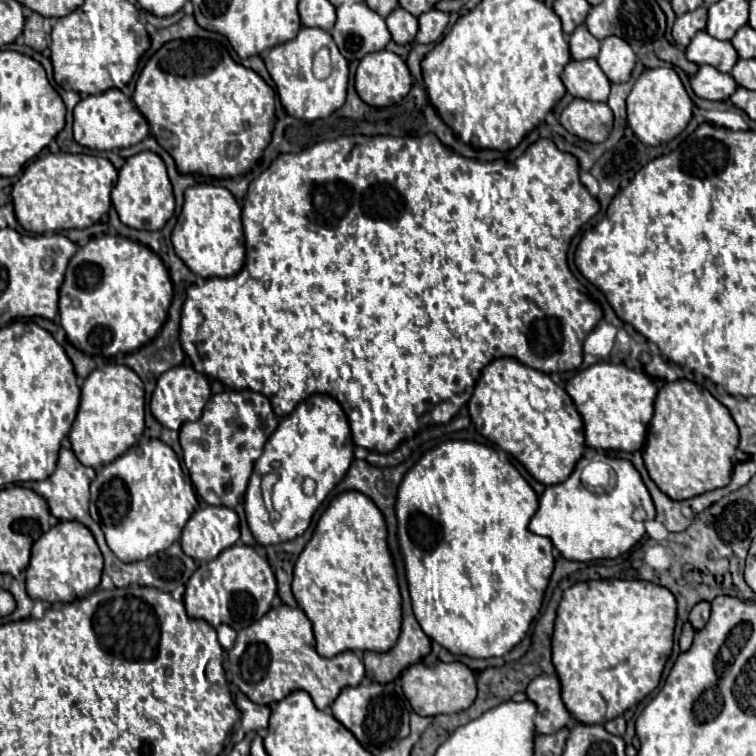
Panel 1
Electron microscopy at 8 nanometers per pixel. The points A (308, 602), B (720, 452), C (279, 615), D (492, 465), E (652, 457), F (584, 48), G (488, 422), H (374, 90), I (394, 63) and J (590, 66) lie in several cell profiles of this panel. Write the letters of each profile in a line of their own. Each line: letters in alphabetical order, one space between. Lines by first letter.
A
B E
C
D
F
G
H I
J

